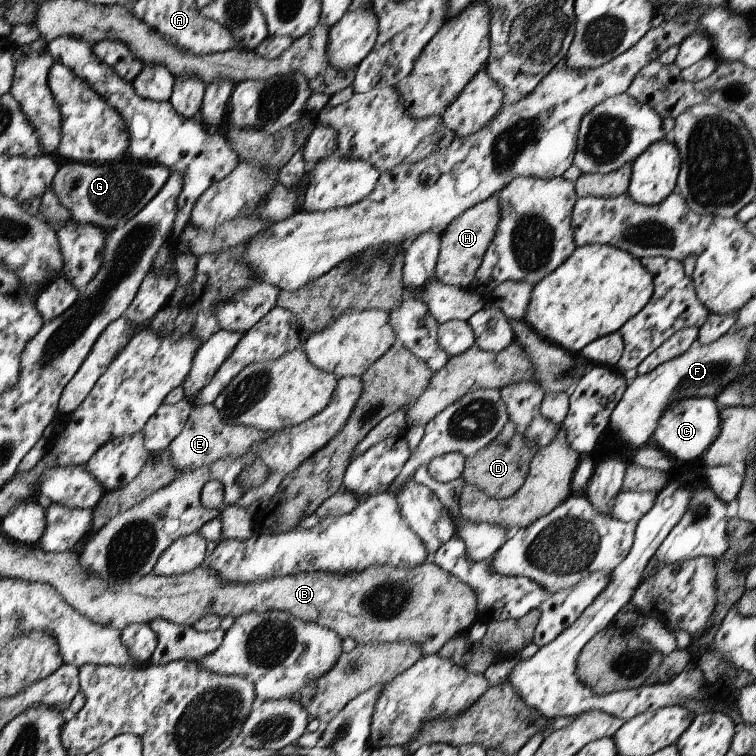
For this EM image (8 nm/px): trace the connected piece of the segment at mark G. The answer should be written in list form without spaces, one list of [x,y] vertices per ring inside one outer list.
[[[116,160],[108,164],[85,164],[64,161],[64,166],[56,172],[52,190],[60,204],[76,222],[93,224],[108,232],[126,224],[143,210],[162,190],[171,178],[171,169],[162,164],[146,164],[144,160]]]

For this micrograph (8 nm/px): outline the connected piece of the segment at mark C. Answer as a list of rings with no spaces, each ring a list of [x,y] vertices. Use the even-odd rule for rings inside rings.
[[[714,398],[680,400],[676,406],[666,410],[658,420],[658,428],[652,434],[652,443],[670,456],[677,465],[686,462],[699,463],[702,454],[720,434],[720,411],[719,404]]]

